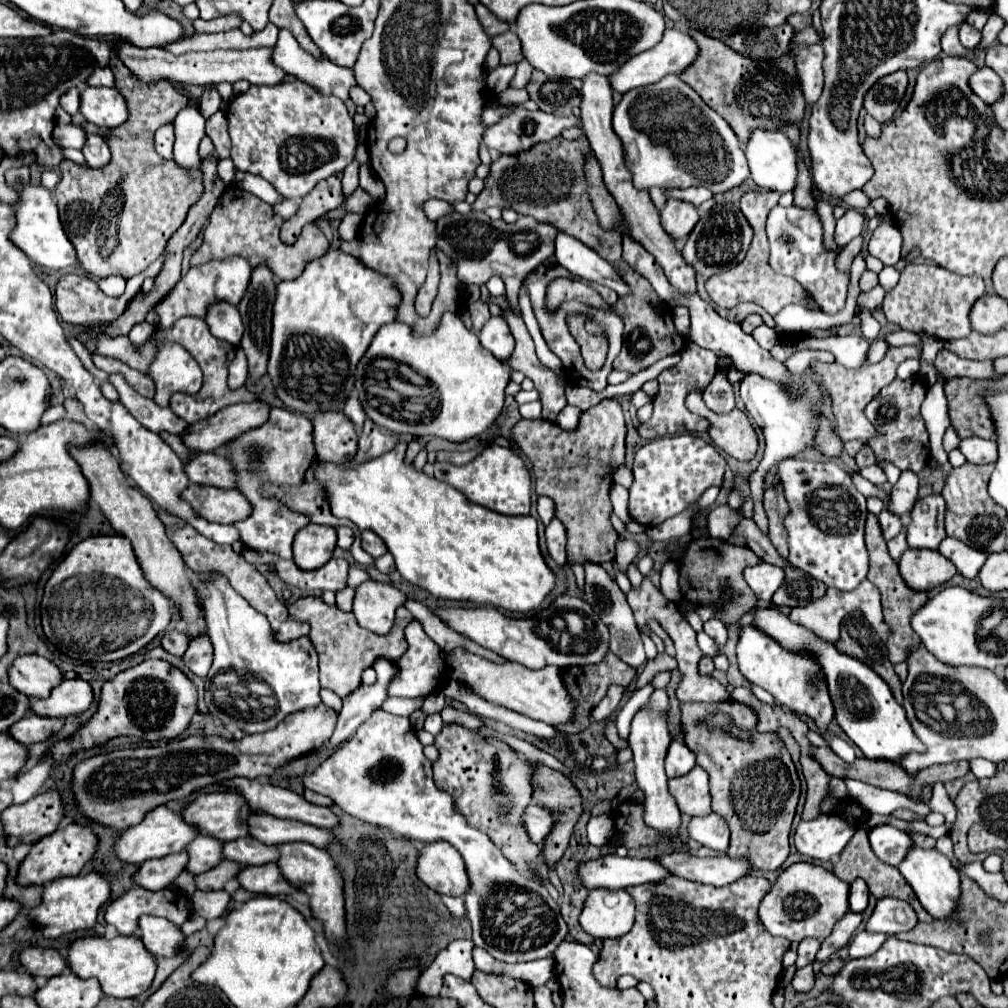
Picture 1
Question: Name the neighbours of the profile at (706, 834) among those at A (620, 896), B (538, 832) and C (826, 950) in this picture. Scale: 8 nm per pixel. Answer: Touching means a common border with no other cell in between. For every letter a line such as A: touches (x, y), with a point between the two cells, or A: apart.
A: apart
B: apart
C: apart

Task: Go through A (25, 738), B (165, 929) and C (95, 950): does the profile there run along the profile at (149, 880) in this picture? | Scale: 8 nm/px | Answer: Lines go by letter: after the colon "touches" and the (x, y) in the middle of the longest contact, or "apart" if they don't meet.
A: apart
B: apart
C: apart

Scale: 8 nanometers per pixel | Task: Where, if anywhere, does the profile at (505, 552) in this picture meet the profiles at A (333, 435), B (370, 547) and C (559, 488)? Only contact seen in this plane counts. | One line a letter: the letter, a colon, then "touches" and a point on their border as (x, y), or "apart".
A: touches (334, 463)
B: touches (378, 537)
C: apart

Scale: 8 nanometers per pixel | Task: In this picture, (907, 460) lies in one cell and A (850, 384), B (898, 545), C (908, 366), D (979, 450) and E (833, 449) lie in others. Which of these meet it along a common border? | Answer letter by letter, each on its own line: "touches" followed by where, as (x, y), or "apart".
A: touches (866, 414)
B: apart
C: touches (906, 378)
D: apart
E: apart

